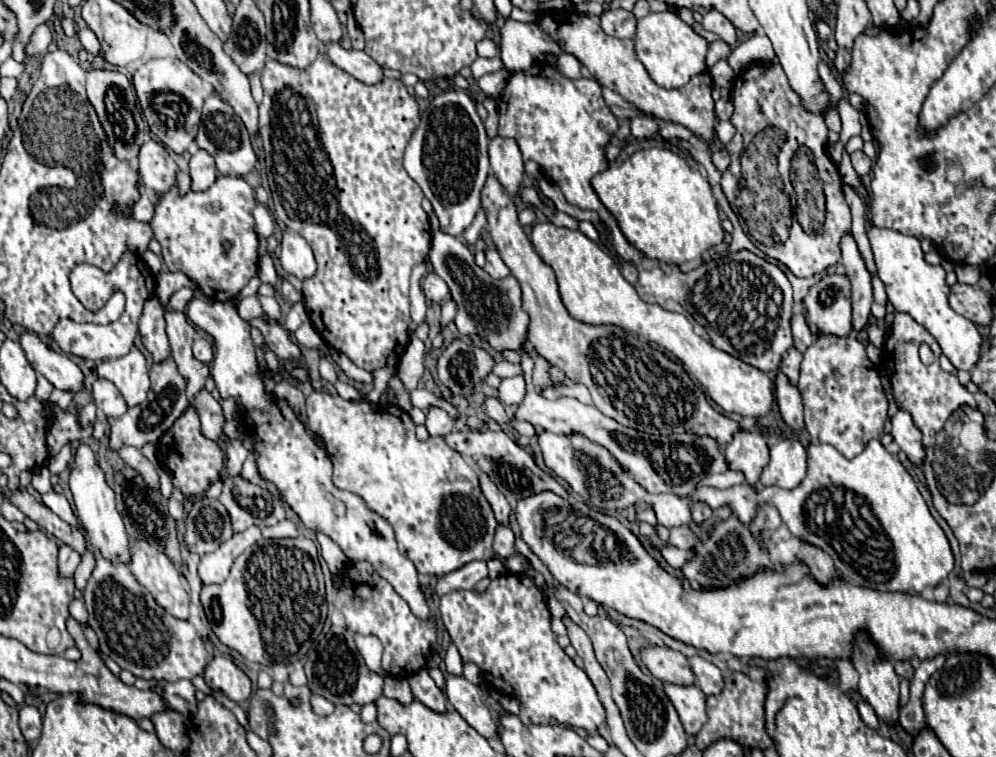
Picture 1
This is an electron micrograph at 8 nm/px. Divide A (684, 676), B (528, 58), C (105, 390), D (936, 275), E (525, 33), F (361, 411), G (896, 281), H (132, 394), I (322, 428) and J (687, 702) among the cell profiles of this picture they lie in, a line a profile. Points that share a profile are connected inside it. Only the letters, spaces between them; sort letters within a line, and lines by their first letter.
A
B E
C
D G
F I
H
J

